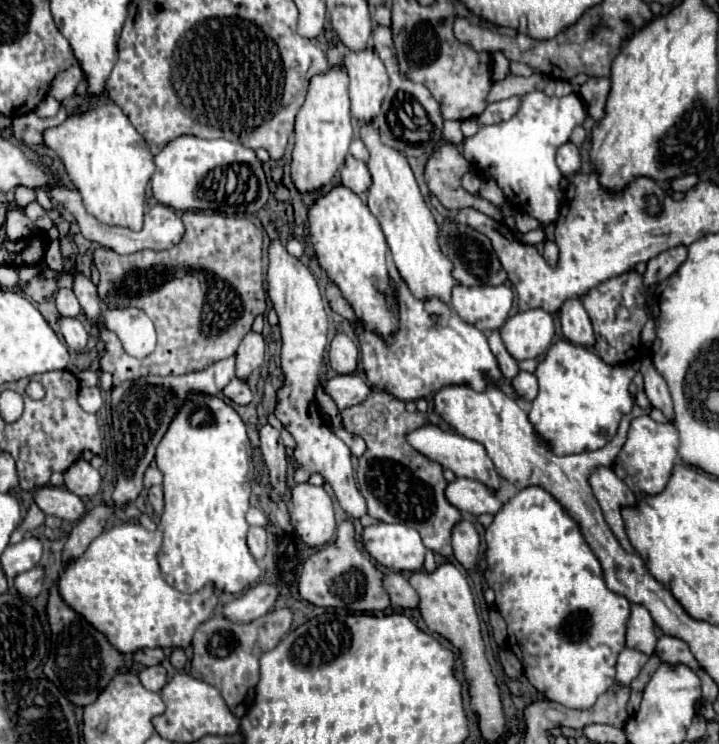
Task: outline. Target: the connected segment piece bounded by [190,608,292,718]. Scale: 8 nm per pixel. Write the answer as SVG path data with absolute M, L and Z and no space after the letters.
M276 608L254 620L250 624L234 624L222 616L214 616L208 622L200 624L192 638L192 668L190 674L198 680L216 686L222 692L224 702L228 704L230 712L242 718L254 702L254 690L258 684L258 660L262 652L272 650L280 638L292 626L292 612L288 608Z

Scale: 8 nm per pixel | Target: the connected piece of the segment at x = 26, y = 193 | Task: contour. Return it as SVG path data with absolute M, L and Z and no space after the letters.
M22 186L16 188L16 204L18 204L20 208L28 206L28 204L34 202L34 200L36 200L36 192L34 192L34 190L30 190L30 188L22 188Z

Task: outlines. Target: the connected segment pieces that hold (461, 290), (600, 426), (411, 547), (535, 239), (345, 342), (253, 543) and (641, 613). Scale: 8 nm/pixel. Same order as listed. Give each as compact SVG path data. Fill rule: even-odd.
M456 286L452 290L452 308L458 312L458 316L480 328L482 332L494 332L500 330L508 318L508 312L512 308L514 294L508 286Z
M560 340L548 348L546 360L540 362L536 368L540 392L532 402L528 418L534 424L536 432L550 442L554 454L564 456L564 454L578 454L584 450L596 450L608 444L608 440L612 440L622 416L632 412L634 396L630 394L628 384L638 372L640 363L641 360L633 364L606 364L592 348L578 346L568 340Z
M376 524L376 526L366 526L362 532L362 542L368 550L368 554L384 568L384 570L394 570L394 572L418 572L424 566L424 556L426 556L426 546L420 540L420 532L416 528L408 528L406 524Z
M536 228L536 230L530 230L528 234L518 234L520 240L524 244L538 244L538 242L544 242L546 240L546 234L544 234L544 228Z
M346 334L334 336L328 356L332 370L338 374L354 374L358 368L358 346Z
M252 526L248 530L248 548L258 562L264 558L264 554L266 554L266 530L264 528Z
M632 604L630 608L630 618L626 624L626 646L632 650L640 650L648 656L654 654L656 648L654 622L650 618L650 612L640 604Z

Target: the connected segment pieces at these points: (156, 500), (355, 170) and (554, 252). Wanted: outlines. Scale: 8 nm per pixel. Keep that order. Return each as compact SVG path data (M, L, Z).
M152 486L150 492L148 492L148 500L154 508L156 514L162 514L162 508L164 508L164 494L162 494L162 486Z
M352 154L346 156L344 166L340 168L340 176L342 176L342 186L350 188L354 194L364 194L372 182L366 162L356 160Z
M546 240L544 242L544 258L548 260L550 266L556 266L558 264L558 246L552 240Z

